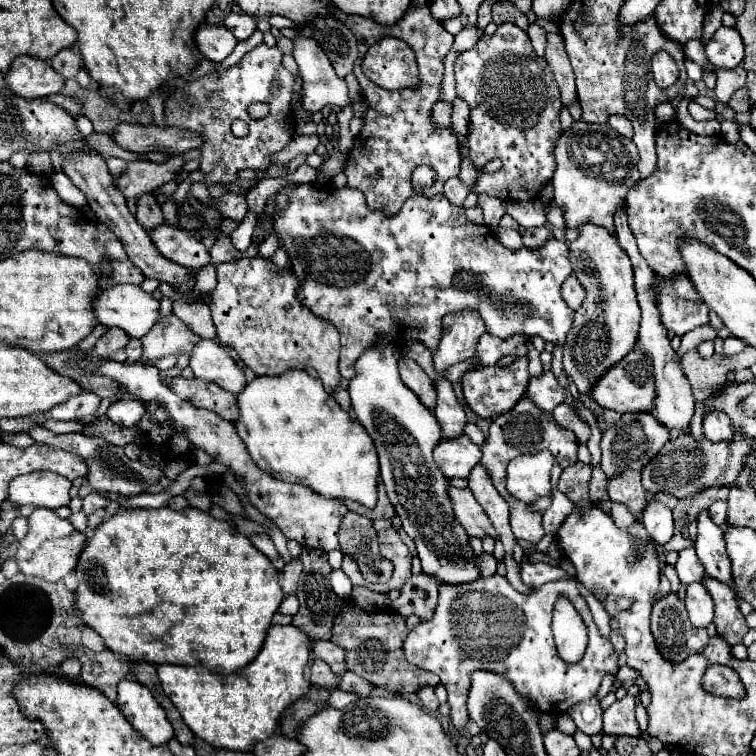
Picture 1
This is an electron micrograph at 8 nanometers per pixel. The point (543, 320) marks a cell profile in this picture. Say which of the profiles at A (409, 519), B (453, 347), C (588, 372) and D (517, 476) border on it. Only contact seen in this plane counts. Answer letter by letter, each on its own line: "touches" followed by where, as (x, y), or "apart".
A: touches (368, 346)
B: touches (459, 312)
C: touches (568, 258)
D: apart

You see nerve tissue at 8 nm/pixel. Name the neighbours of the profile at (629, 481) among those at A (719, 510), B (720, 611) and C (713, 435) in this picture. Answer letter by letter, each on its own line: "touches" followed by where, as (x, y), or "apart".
A: apart
B: apart
C: apart

